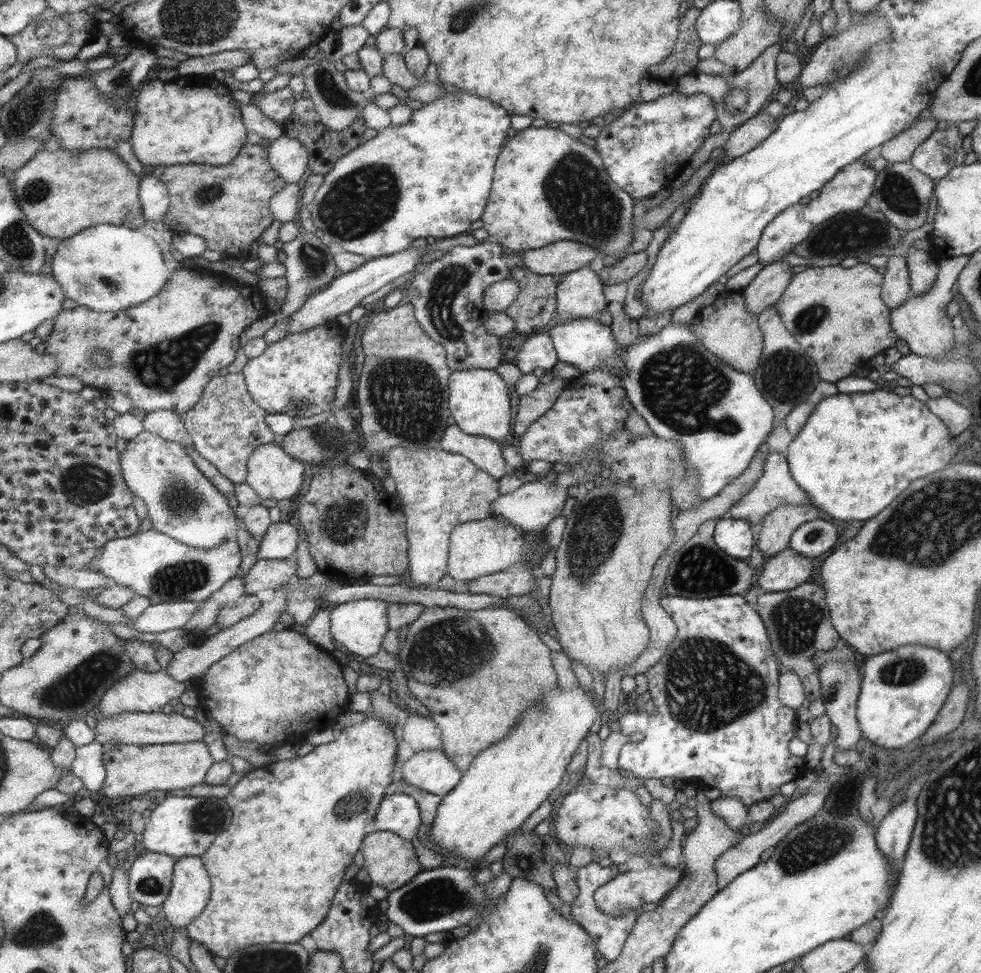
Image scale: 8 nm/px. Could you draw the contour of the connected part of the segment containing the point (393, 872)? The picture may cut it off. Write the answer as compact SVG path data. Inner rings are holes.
M374 831L364 838L364 850L362 850L365 863L363 868L370 878L370 885L383 886L389 893L399 890L422 870L421 864L411 842L400 838L400 835L386 831Z

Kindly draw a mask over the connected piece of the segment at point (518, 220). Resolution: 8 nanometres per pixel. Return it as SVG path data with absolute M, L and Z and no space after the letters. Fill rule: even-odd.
M535 124L525 130L518 131L518 134L511 138L507 145L503 146L499 161L495 167L494 184L491 186L491 197L487 202L486 212L481 217L481 220L483 222L483 228L488 231L490 239L493 242L499 243L505 251L527 251L551 245L556 241L572 240L572 242L580 242L580 244L586 244L586 246L594 248L596 252L600 252L600 255L604 257L622 256L624 250L632 244L632 216L634 216L632 210L634 210L634 200L608 175L606 168L603 166L603 158L598 151L568 136L564 131L549 127L540 128Z

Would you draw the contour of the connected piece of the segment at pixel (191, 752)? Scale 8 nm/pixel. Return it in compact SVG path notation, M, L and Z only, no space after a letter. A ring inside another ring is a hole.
M203 741L198 742L188 742L188 743L165 743L158 745L117 745L113 747L108 753L105 754L106 766L108 769L108 778L105 782L104 788L102 790L103 794L107 795L110 798L118 798L118 796L151 796L156 795L158 792L158 797L161 797L164 793L164 790L182 790L182 788L190 788L199 784L206 782L204 776L207 776L208 769L214 764L214 760L209 752L209 748Z

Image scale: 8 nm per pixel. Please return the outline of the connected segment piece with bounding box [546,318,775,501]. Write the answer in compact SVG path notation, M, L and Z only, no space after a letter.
M592 318L572 319L564 323L556 321L546 330L555 342L557 360L576 365L582 374L596 367L610 367L612 371L620 373L622 387L626 389L633 409L642 415L653 434L664 440L680 442L688 470L692 470L698 480L696 492L704 501L716 496L726 485L744 473L758 446L772 430L775 412L772 412L771 403L756 386L753 374L734 370L717 358L716 354L712 354L692 332L692 323L670 322L656 334L638 336L626 348L616 344L611 326Z

